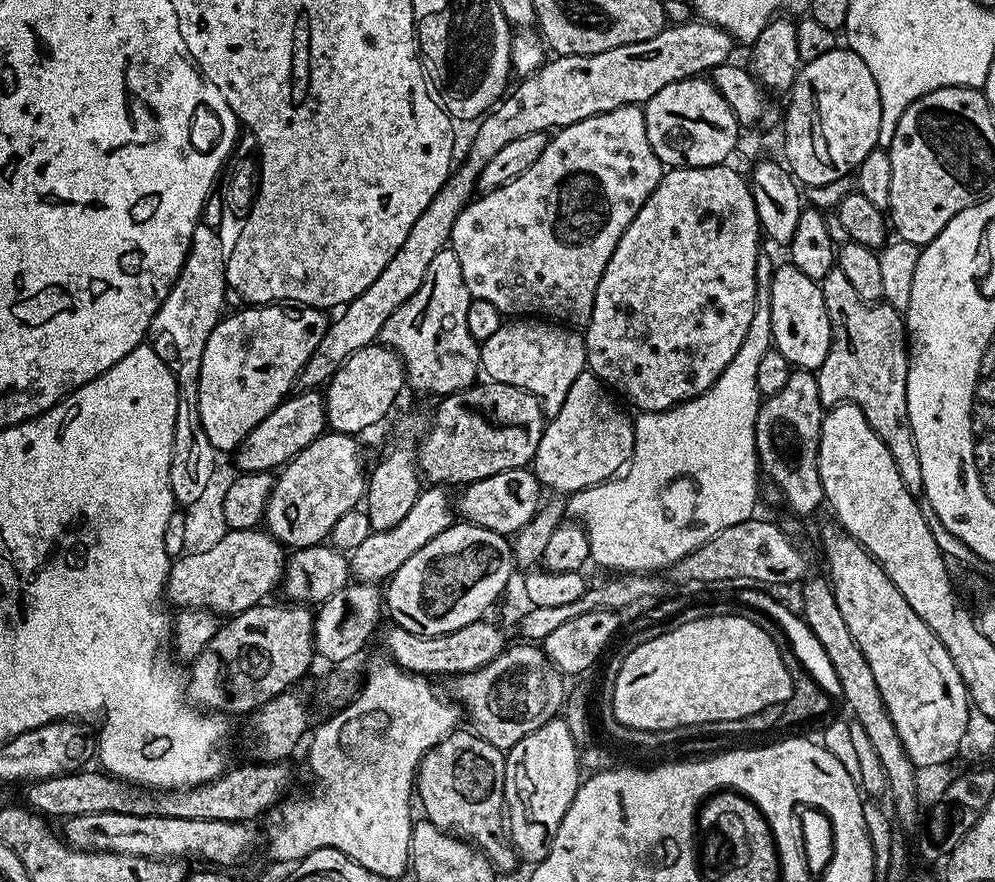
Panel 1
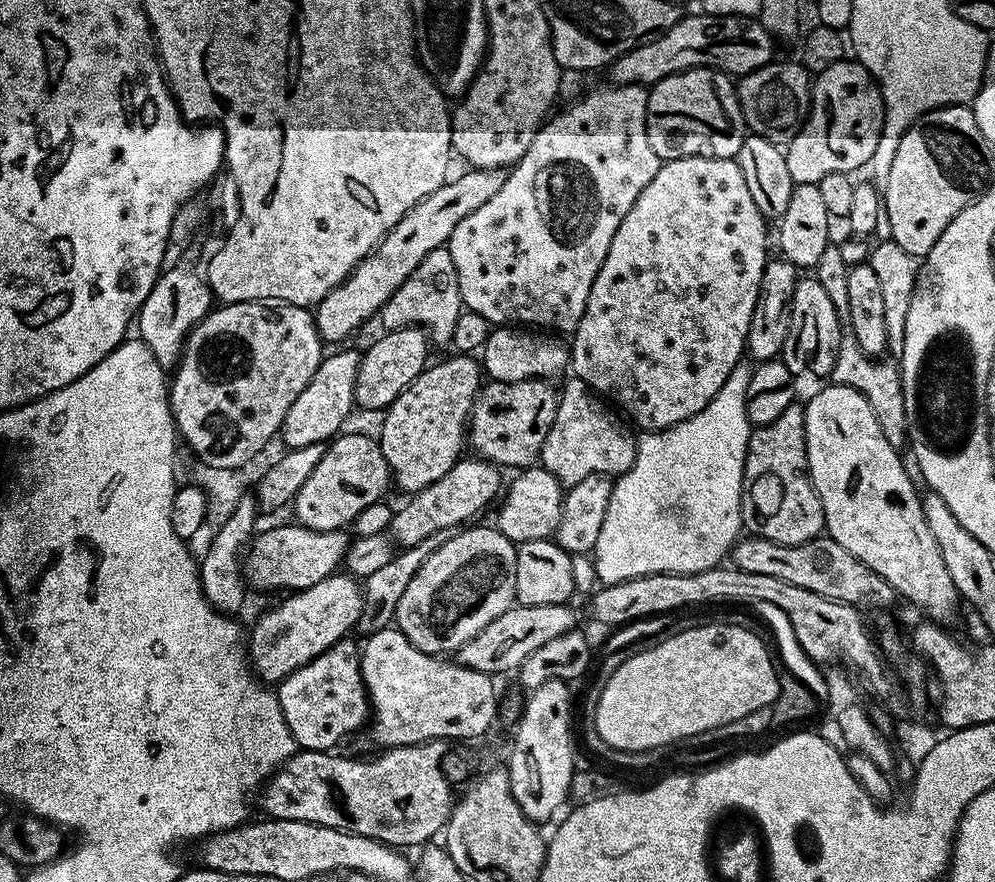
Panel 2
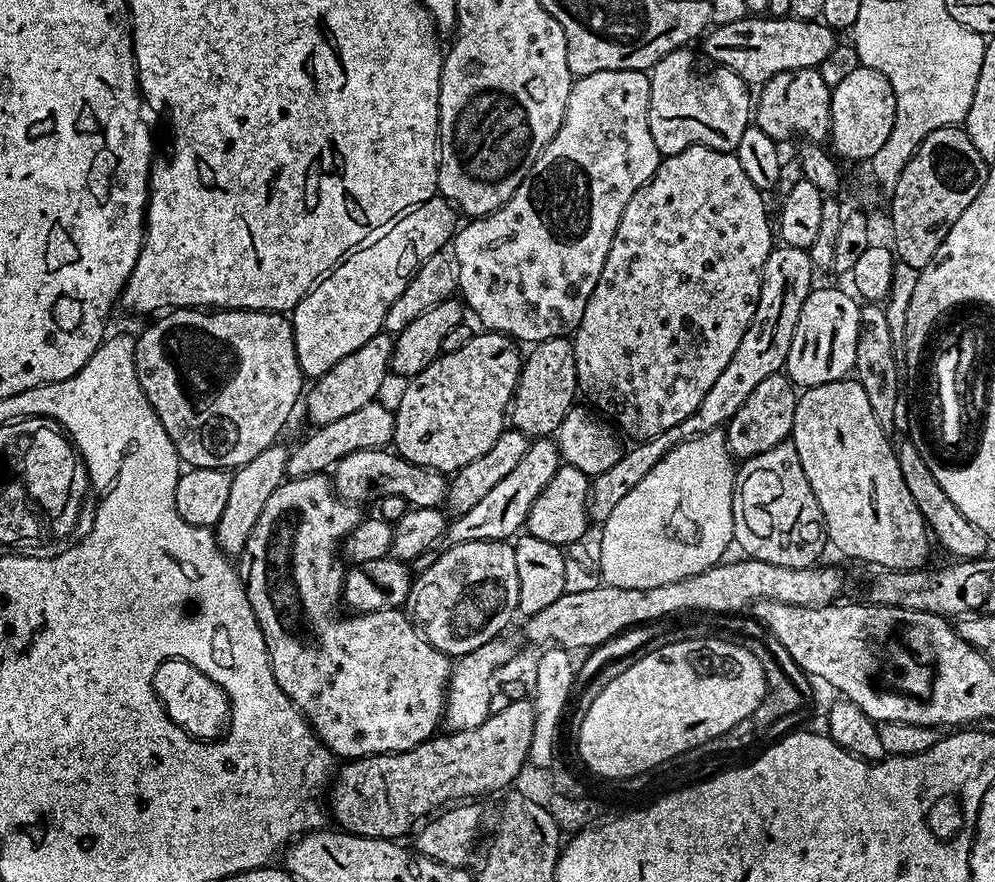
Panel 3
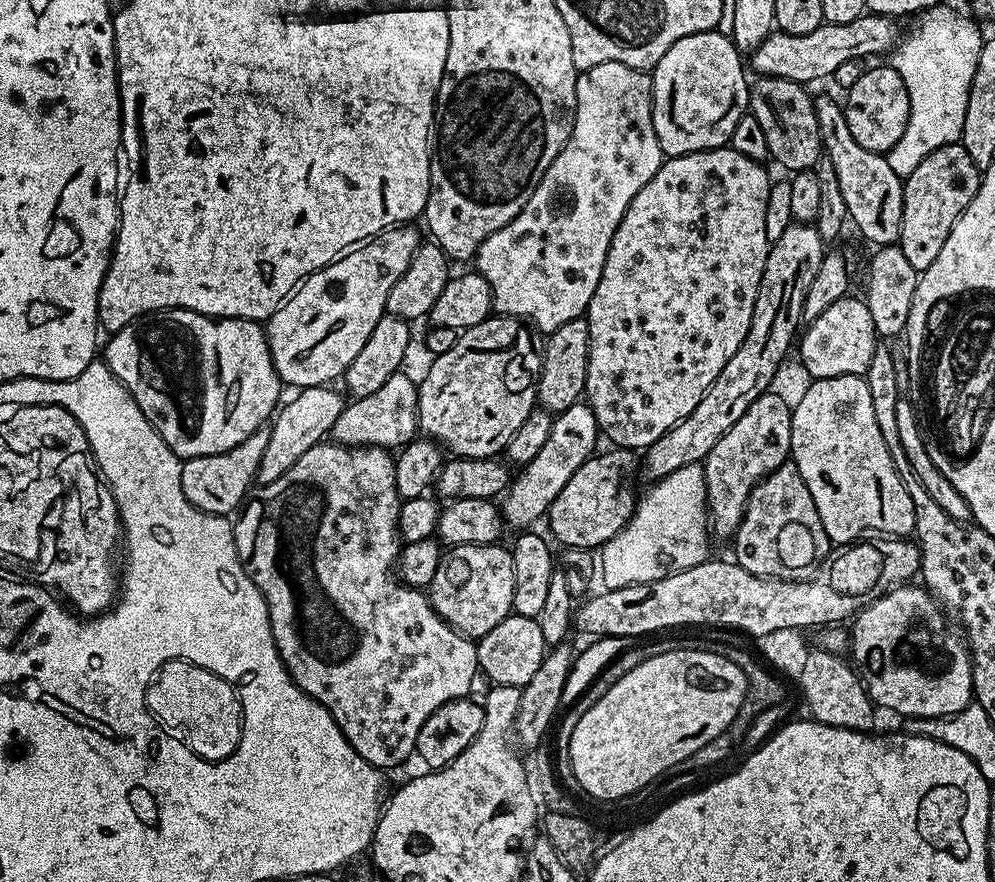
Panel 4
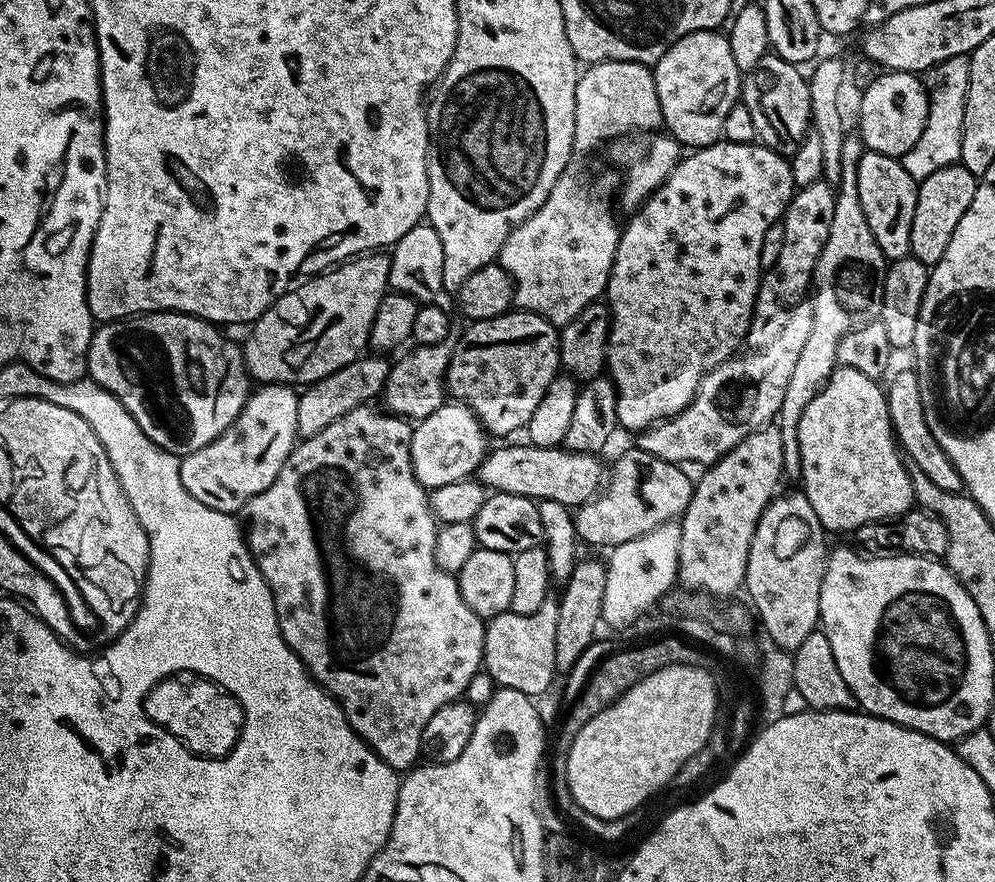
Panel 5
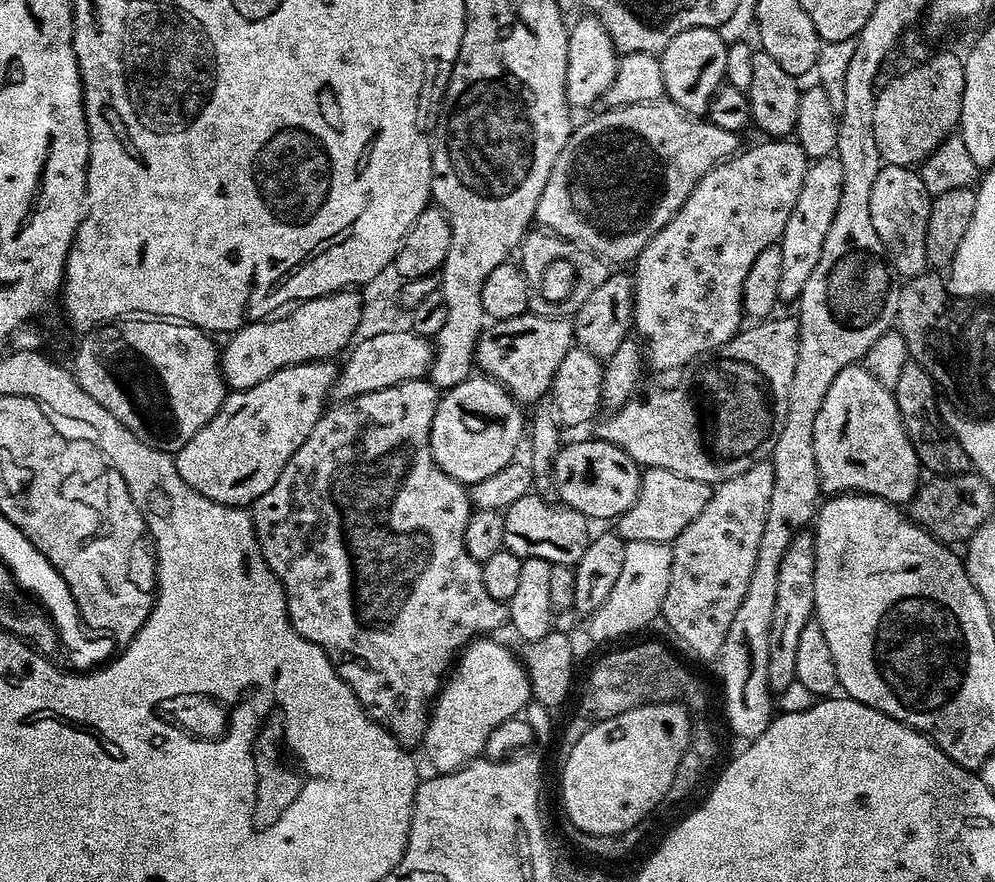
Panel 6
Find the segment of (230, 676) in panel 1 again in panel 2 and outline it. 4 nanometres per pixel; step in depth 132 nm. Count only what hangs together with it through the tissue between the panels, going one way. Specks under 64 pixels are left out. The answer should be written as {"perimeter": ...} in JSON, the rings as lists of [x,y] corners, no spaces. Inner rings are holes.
{"perimeter":[[[347,574],[327,576],[322,582],[314,582],[314,586],[285,596],[288,597],[281,604],[274,605],[257,618],[246,640],[255,675],[268,686],[279,685],[281,680],[345,639],[351,633],[348,631],[359,625],[364,609],[361,581]]]}

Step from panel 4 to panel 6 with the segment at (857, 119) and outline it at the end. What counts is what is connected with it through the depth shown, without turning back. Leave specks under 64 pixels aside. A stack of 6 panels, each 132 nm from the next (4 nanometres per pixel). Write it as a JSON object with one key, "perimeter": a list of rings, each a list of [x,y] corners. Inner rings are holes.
{"perimeter":[[[940,52],[909,72],[901,71],[896,80],[880,90],[876,97],[874,138],[878,142],[881,161],[905,166],[916,166],[923,162],[946,137],[953,135],[954,129],[959,125],[963,89],[964,62],[952,52]]]}

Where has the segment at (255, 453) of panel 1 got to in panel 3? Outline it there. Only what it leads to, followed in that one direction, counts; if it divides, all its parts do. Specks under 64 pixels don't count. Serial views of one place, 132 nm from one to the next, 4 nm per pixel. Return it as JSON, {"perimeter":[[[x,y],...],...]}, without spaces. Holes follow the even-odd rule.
{"perimeter":[[[381,330],[377,336],[370,338],[354,354],[346,354],[342,362],[335,364],[326,374],[315,381],[316,384],[307,389],[308,416],[313,425],[319,426],[326,422],[334,422],[346,414],[354,414],[354,410],[362,410],[362,406],[373,403],[384,384],[384,379],[390,376],[392,349],[394,340],[389,333]]]}

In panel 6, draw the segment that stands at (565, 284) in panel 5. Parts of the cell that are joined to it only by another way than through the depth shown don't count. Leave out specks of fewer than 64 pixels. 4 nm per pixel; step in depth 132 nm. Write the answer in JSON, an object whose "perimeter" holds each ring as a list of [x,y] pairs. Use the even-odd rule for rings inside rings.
{"perimeter":[[[547,230],[529,231],[518,249],[518,263],[521,270],[526,274],[529,285],[539,285],[542,278],[542,270],[546,270],[546,266],[550,266],[550,262],[555,260],[569,260],[576,267],[577,277],[574,282],[574,290],[570,290],[570,294],[559,303],[555,300],[542,298],[538,294],[529,295],[529,309],[537,316],[560,316],[561,313],[575,314],[580,309],[580,303],[586,298],[590,298],[590,294],[594,294],[594,290],[598,290],[598,286],[602,286],[602,282],[610,275],[605,261],[591,254],[585,255],[577,245],[567,240],[562,240],[559,236],[553,236]],[[583,255],[586,257],[585,260]]]}

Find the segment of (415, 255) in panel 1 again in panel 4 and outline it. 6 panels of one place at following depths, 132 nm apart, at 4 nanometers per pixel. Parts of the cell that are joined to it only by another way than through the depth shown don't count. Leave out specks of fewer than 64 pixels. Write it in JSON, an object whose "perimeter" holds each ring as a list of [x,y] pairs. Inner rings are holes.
{"perimeter":[[[865,14],[854,18],[854,22],[820,24],[818,30],[810,30],[810,34],[786,34],[773,30],[750,53],[750,68],[756,71],[757,77],[777,76],[805,86],[811,85],[811,80],[828,80],[837,68],[852,59],[864,60],[868,56],[880,56],[883,52],[884,55],[891,53],[898,43],[896,24],[891,16]]]}

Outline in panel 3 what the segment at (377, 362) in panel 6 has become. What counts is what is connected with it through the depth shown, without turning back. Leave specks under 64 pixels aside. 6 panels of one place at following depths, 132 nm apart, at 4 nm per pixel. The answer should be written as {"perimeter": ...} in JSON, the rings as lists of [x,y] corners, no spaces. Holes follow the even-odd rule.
{"perimeter":[[[277,442],[270,445],[258,458],[250,458],[241,468],[232,472],[230,482],[230,495],[226,506],[222,510],[222,518],[214,526],[216,541],[223,550],[224,555],[229,558],[239,558],[244,555],[246,538],[250,538],[250,530],[254,530],[254,522],[258,522],[258,514],[262,514],[262,506],[270,499],[270,494],[278,490],[278,486],[284,483],[288,476],[288,453],[287,447]]]}

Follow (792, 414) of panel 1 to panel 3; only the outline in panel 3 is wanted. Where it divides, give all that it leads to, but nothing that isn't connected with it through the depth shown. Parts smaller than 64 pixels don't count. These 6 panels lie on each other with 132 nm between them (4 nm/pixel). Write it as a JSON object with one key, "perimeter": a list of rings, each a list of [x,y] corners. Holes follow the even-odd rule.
{"perimeter":[[[790,438],[762,450],[762,454],[754,454],[736,468],[732,517],[735,547],[753,560],[787,568],[810,568],[819,561],[816,559],[823,554],[824,544],[826,548],[824,515]]]}

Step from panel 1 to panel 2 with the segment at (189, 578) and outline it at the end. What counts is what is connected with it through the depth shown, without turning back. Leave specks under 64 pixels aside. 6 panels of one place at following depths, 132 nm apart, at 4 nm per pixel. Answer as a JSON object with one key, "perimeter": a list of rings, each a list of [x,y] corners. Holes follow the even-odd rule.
{"perimeter":[[[299,522],[291,523],[280,524],[277,528],[268,528],[264,533],[261,531],[249,543],[246,549],[246,555],[242,561],[242,567],[244,569],[245,581],[251,587],[253,584],[254,587],[261,588],[264,592],[272,592],[275,588],[288,588],[284,590],[309,588],[310,586],[314,586],[314,582],[322,582],[322,578],[333,575],[339,569],[336,567],[339,564],[341,567],[345,563],[350,545],[350,536],[348,538],[347,535],[349,533],[347,531],[319,532],[318,530],[310,530]]]}

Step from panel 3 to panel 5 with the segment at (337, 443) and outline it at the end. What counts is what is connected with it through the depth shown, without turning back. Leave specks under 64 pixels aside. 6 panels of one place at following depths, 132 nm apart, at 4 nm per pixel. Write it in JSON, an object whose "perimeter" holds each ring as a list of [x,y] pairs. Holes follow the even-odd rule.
{"perimeter":[[[451,339],[443,340],[437,344],[422,344],[413,347],[413,352],[408,352],[397,364],[393,363],[388,369],[388,376],[384,379],[382,389],[383,407],[391,412],[393,416],[403,416],[409,422],[415,422],[434,414],[446,402],[446,385],[444,375],[448,372],[450,358],[454,344]]]}

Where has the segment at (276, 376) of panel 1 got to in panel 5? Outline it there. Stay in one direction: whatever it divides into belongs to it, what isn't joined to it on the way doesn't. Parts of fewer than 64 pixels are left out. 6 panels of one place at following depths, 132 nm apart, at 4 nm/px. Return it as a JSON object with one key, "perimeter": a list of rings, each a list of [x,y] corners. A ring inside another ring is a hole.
{"perimeter":[[[147,311],[135,317],[104,322],[92,334],[87,375],[130,410],[134,422],[142,426],[142,434],[146,434],[150,442],[183,458],[222,435],[238,418],[250,395],[250,377],[241,345],[227,340],[220,332],[223,331],[217,325],[186,312]]]}

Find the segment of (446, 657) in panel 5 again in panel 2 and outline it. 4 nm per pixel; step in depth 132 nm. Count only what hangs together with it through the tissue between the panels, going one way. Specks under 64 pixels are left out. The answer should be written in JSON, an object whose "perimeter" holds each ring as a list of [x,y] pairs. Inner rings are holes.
{"perimeter":[[[345,638],[306,666],[281,680],[278,695],[286,726],[294,734],[297,749],[306,752],[332,752],[335,744],[352,736],[370,720],[370,701],[360,669],[361,649]]]}

